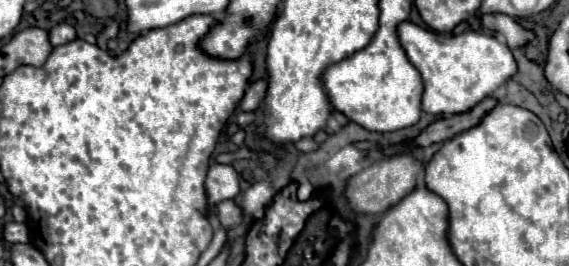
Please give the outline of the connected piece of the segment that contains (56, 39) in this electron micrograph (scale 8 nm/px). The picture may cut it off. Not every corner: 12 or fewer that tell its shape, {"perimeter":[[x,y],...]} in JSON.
{"perimeter":[[68,23],[50,29],[50,43],[64,45],[76,39],[76,31]]}

